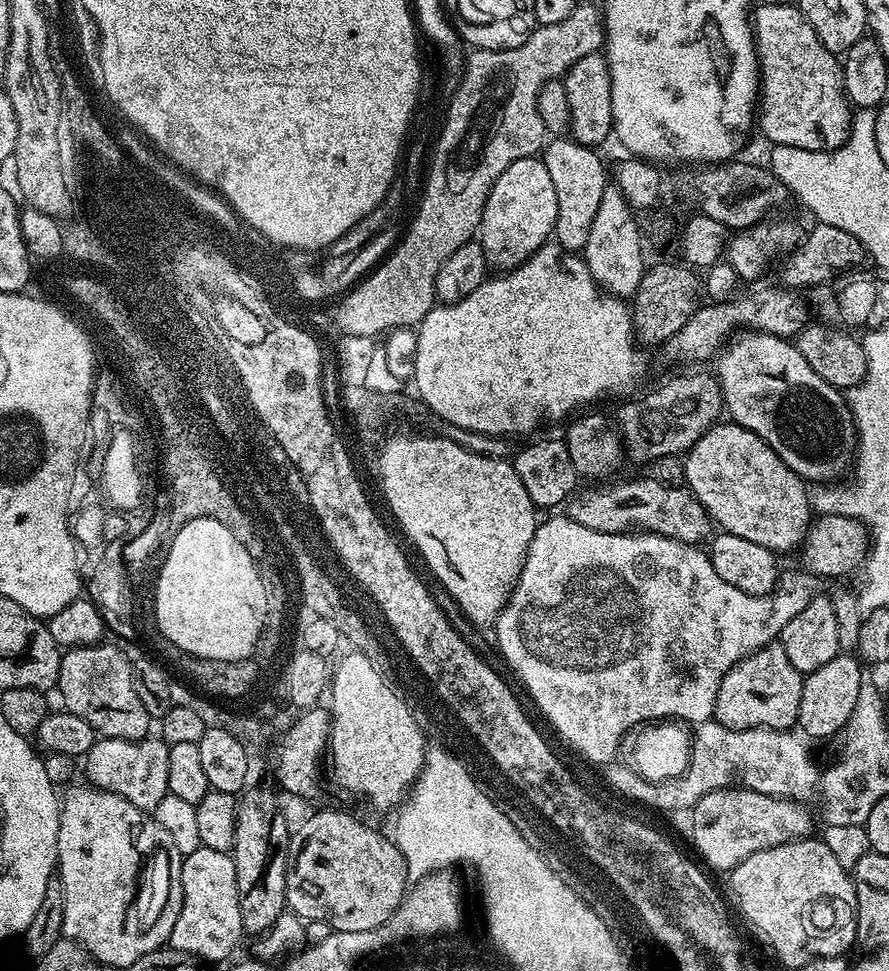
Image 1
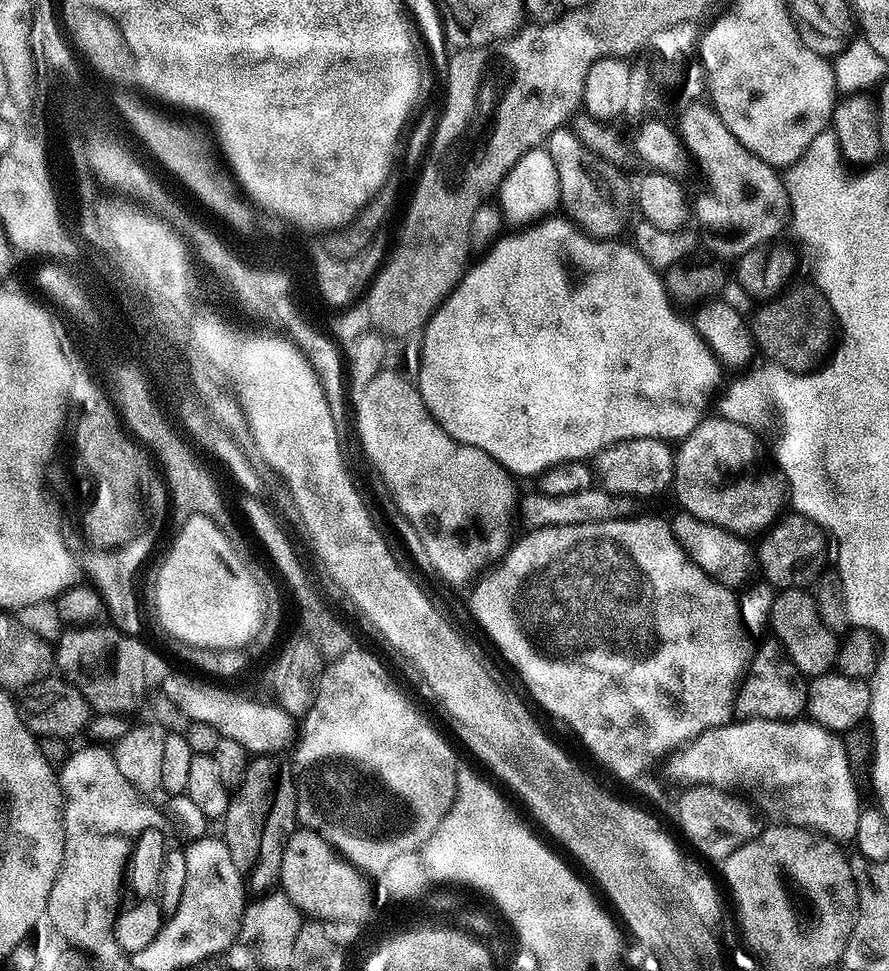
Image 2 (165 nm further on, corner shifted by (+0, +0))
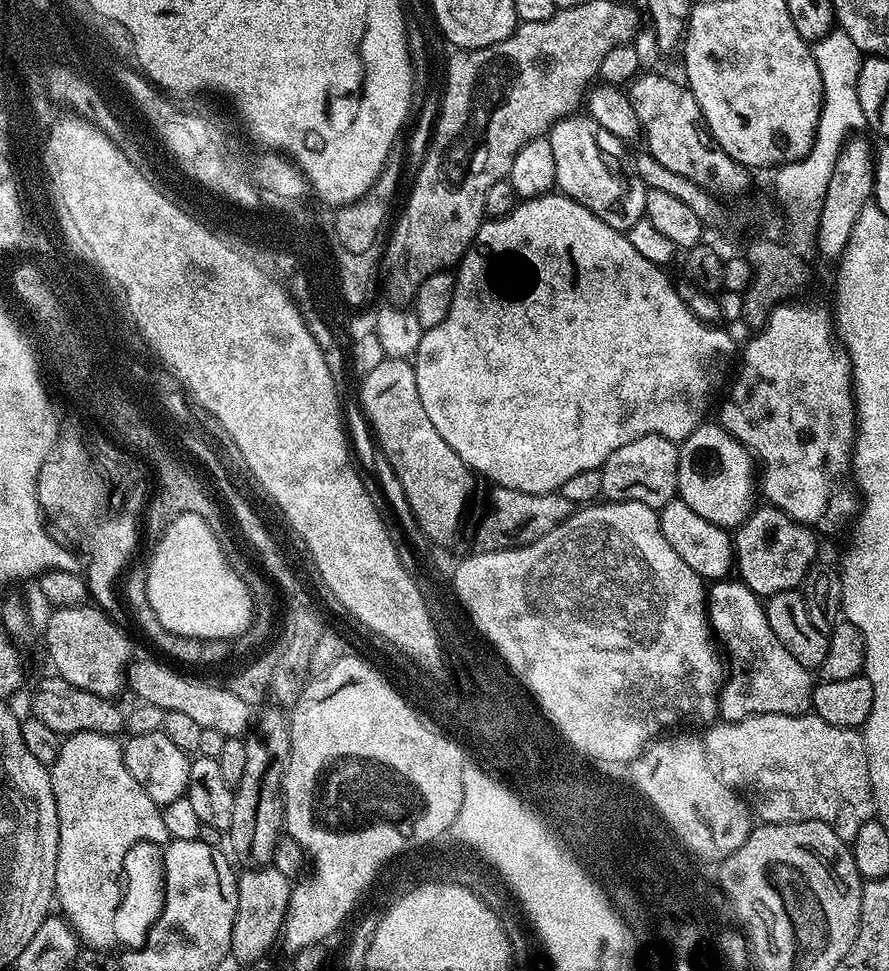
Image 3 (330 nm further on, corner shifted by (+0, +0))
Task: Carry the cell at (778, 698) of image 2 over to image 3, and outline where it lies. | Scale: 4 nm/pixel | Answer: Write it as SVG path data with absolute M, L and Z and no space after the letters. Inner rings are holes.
M725 578L707 589L706 607L712 635L726 657L726 675L720 686L719 719L731 722L762 714L803 716L811 713L813 673L778 642L778 634L770 630L765 601L739 579Z

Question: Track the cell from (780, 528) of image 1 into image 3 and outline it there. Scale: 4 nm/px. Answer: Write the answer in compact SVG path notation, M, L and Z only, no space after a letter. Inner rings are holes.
M705 422L698 425L679 445L680 461L678 462L678 486L676 491L679 499L695 510L706 522L714 522L714 526L735 530L744 523L746 517L754 511L752 504L752 488L754 492L754 460L747 448L721 428L719 423Z

